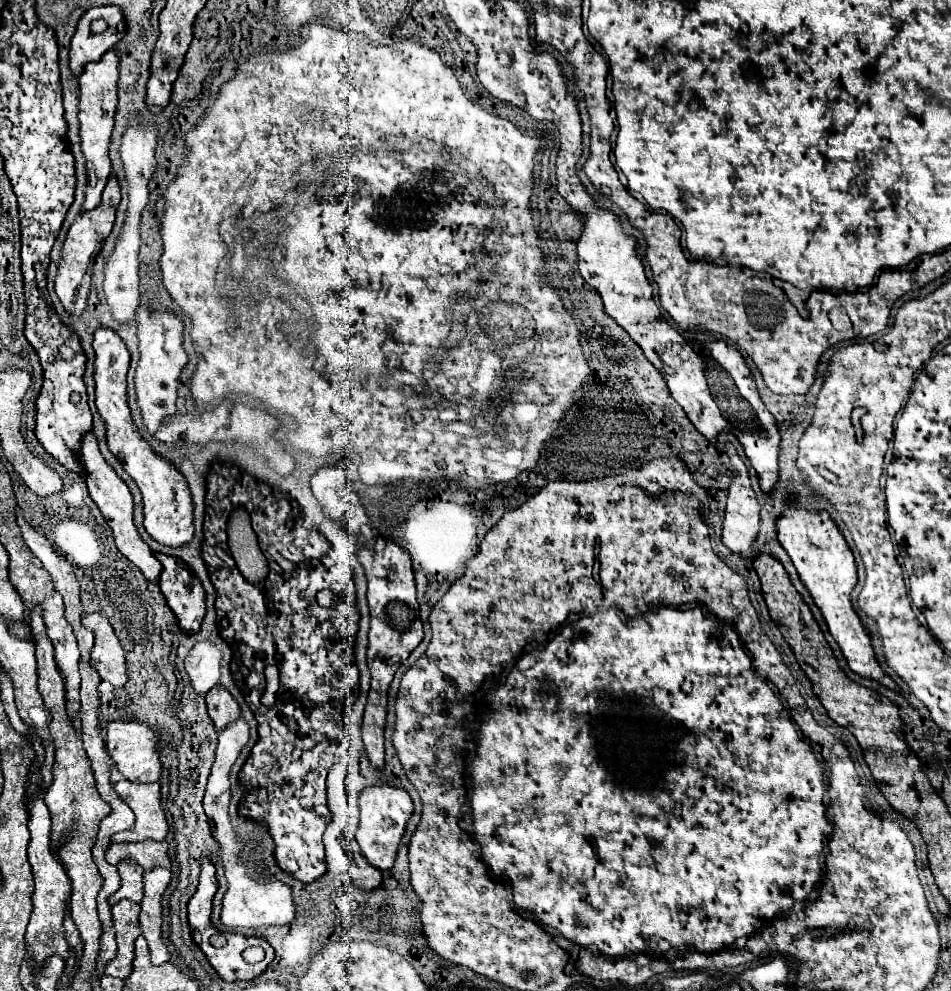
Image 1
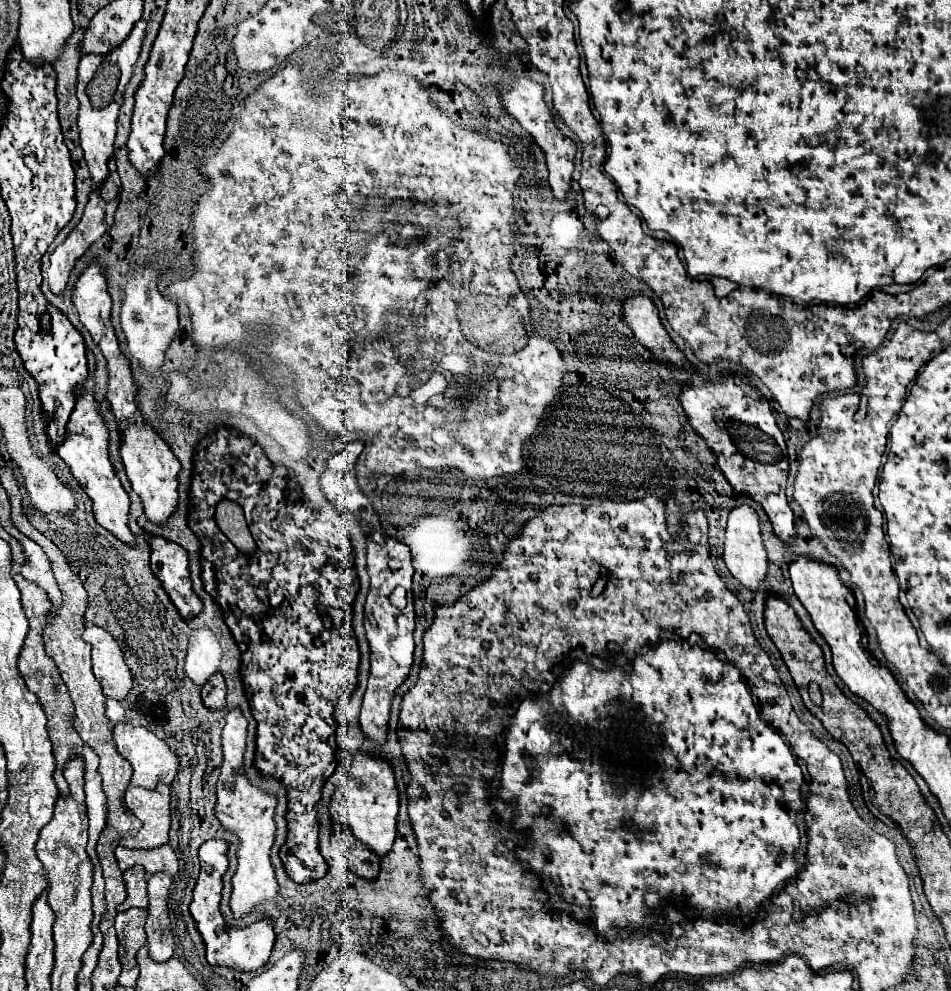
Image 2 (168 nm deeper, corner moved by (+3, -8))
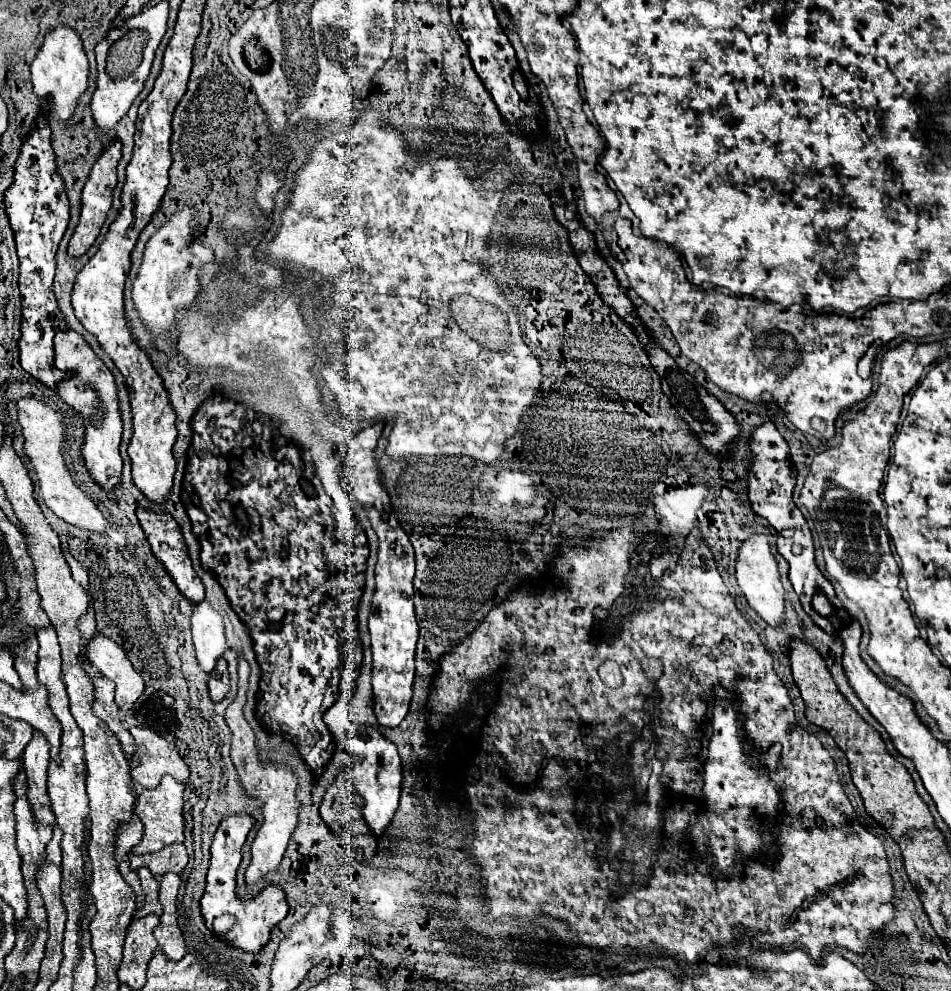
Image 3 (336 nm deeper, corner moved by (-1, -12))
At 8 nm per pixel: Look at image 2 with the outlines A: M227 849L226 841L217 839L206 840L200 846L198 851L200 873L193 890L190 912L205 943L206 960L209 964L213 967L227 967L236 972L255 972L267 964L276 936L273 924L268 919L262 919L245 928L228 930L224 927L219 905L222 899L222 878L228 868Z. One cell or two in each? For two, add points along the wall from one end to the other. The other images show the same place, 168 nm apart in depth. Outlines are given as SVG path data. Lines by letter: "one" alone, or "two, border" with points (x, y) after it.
A: one

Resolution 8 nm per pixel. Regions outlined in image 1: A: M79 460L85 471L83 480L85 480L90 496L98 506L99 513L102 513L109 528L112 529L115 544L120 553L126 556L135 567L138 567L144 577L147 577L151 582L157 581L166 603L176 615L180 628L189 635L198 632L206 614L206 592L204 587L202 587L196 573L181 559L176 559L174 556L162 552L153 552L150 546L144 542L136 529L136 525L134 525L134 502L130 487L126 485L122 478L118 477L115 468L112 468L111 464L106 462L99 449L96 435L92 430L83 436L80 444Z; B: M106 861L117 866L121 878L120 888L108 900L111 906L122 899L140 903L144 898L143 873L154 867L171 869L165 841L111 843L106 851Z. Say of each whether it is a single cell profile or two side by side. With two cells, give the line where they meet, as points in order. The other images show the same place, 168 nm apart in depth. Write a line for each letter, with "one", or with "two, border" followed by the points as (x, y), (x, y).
A: two, border (155, 552), (154, 555), (161, 566), (161, 572), (157, 581)
B: two, border (117, 865), (124, 859), (133, 859), (144, 871)

